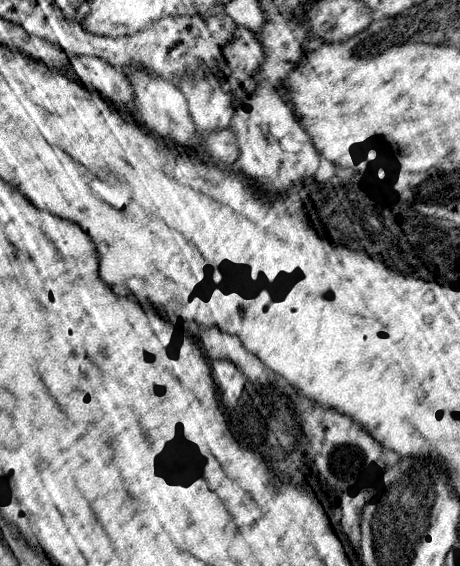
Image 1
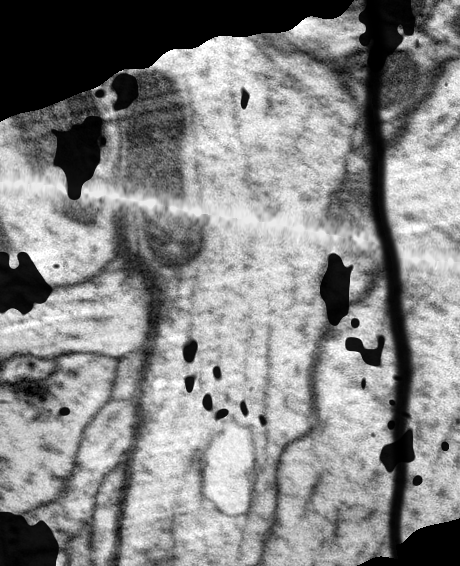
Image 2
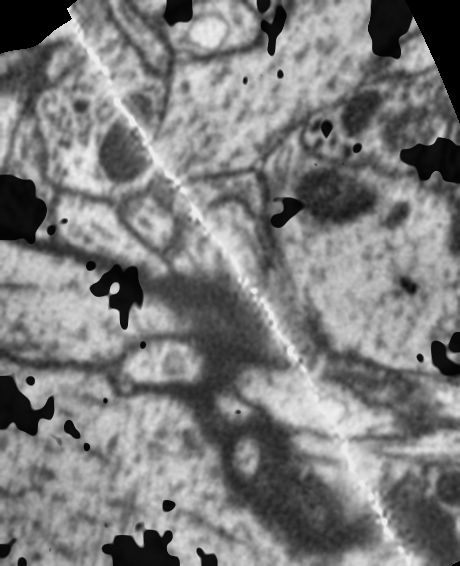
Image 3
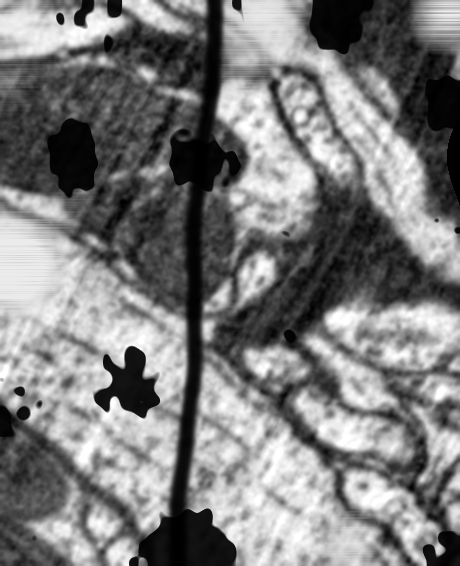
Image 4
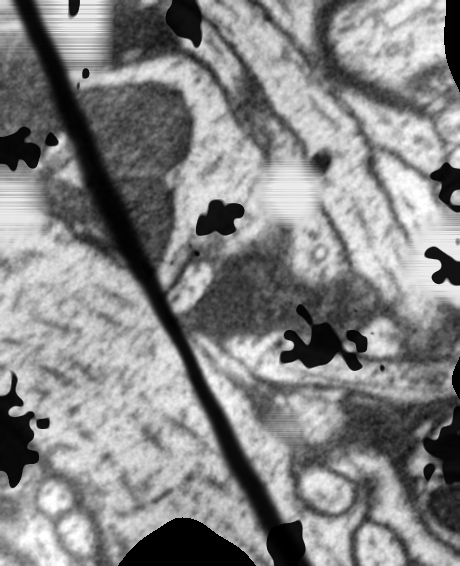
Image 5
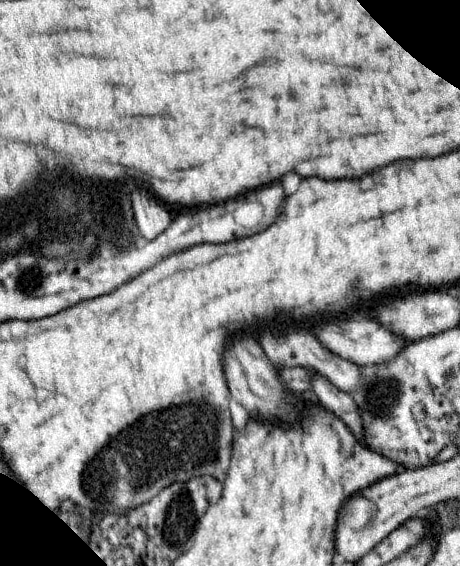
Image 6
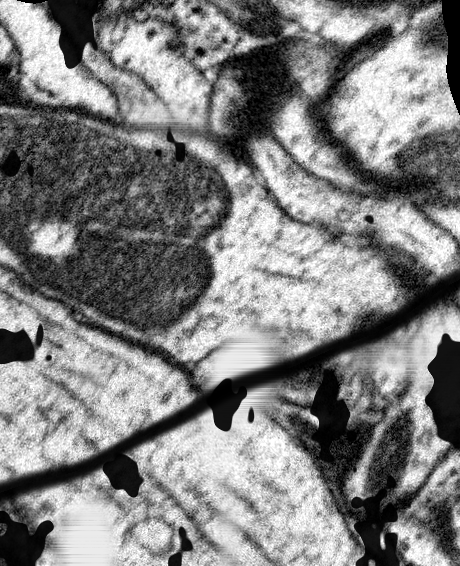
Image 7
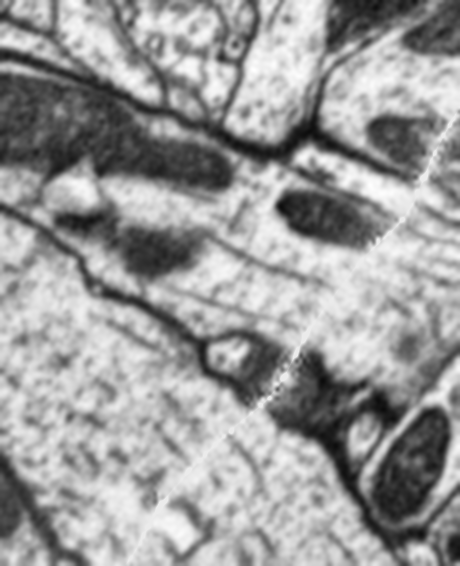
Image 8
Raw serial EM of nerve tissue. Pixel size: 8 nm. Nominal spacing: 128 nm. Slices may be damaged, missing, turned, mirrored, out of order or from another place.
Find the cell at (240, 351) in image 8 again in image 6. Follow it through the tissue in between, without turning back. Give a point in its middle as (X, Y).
(151, 219)

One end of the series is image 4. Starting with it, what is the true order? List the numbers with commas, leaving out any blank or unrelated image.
4, 5, 7, 8, 2, 1, 6, 3

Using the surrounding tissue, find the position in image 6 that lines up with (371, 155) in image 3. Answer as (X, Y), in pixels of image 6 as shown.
(149, 494)

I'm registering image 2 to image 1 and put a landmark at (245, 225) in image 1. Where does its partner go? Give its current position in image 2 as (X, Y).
(218, 300)

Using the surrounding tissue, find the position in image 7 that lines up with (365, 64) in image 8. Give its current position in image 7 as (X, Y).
(344, 90)

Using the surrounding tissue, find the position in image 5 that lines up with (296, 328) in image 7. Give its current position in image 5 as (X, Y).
(253, 261)

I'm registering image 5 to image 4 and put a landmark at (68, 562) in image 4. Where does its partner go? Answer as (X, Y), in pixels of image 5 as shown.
(16, 525)

